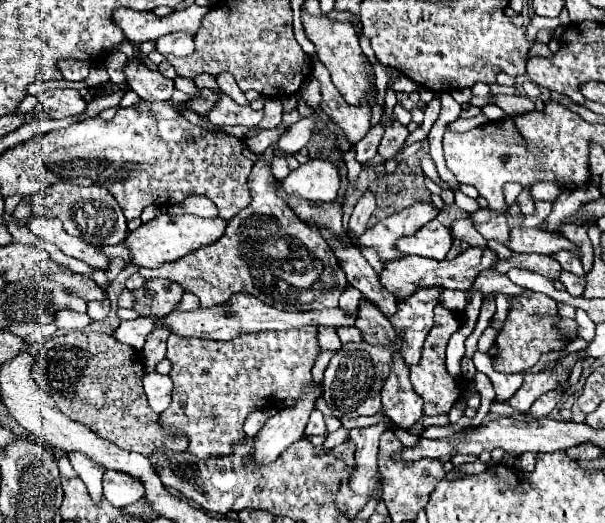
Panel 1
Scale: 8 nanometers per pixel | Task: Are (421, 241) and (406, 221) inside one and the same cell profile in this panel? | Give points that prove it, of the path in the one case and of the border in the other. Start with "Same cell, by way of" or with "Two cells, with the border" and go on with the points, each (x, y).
Two cells, with the border (397, 242), (397, 239), (400, 239), (402, 236), (414, 235), (414, 232), (419, 231), (421, 227), (424, 227), (431, 221)

